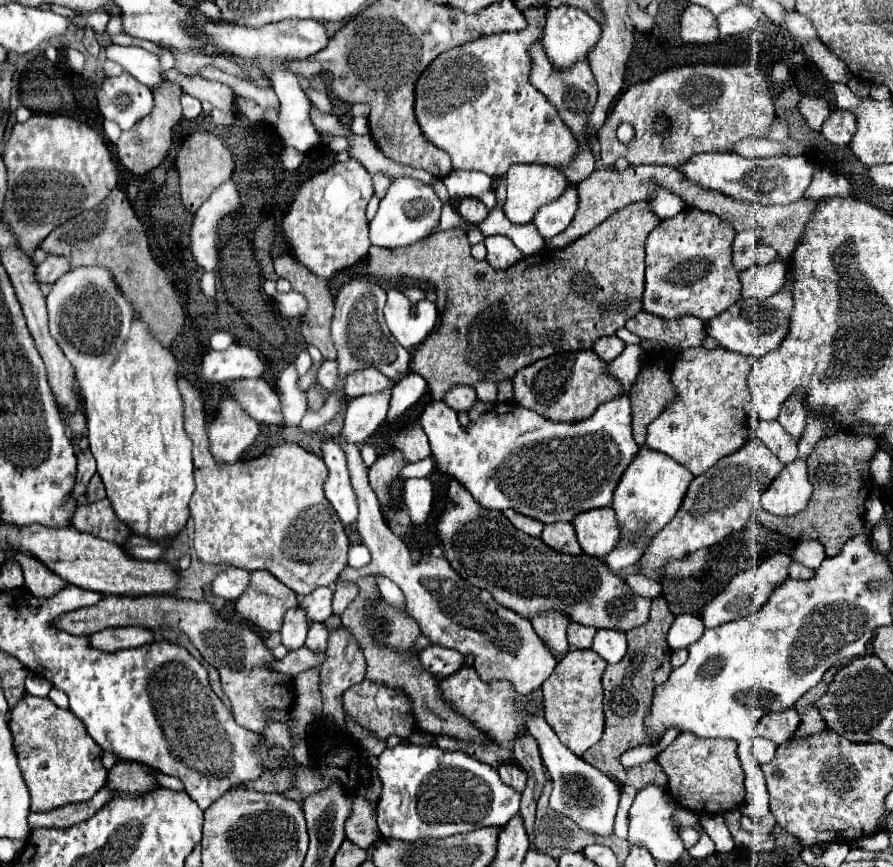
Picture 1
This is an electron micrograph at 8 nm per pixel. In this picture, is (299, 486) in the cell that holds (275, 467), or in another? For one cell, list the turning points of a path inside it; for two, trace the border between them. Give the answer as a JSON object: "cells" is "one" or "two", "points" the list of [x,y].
{"cells":"one","points":[[291,474]]}

